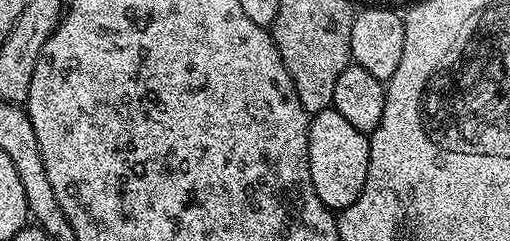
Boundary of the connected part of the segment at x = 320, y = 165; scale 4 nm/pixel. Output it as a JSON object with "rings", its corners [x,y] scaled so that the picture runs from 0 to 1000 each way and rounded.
{"rings":[[[651,440],[608,481],[602,531],[606,535],[606,718],[614,734],[614,784],[622,784],[622,817],[629,817],[629,834],[639,859],[649,863],[651,880],[673,880],[678,859],[700,834],[716,768],[716,734],[724,718],[725,573],[714,548],[692,535],[692,519],[684,519],[684,502],[676,502],[676,485],[669,485],[669,469],[661,469]]]}

